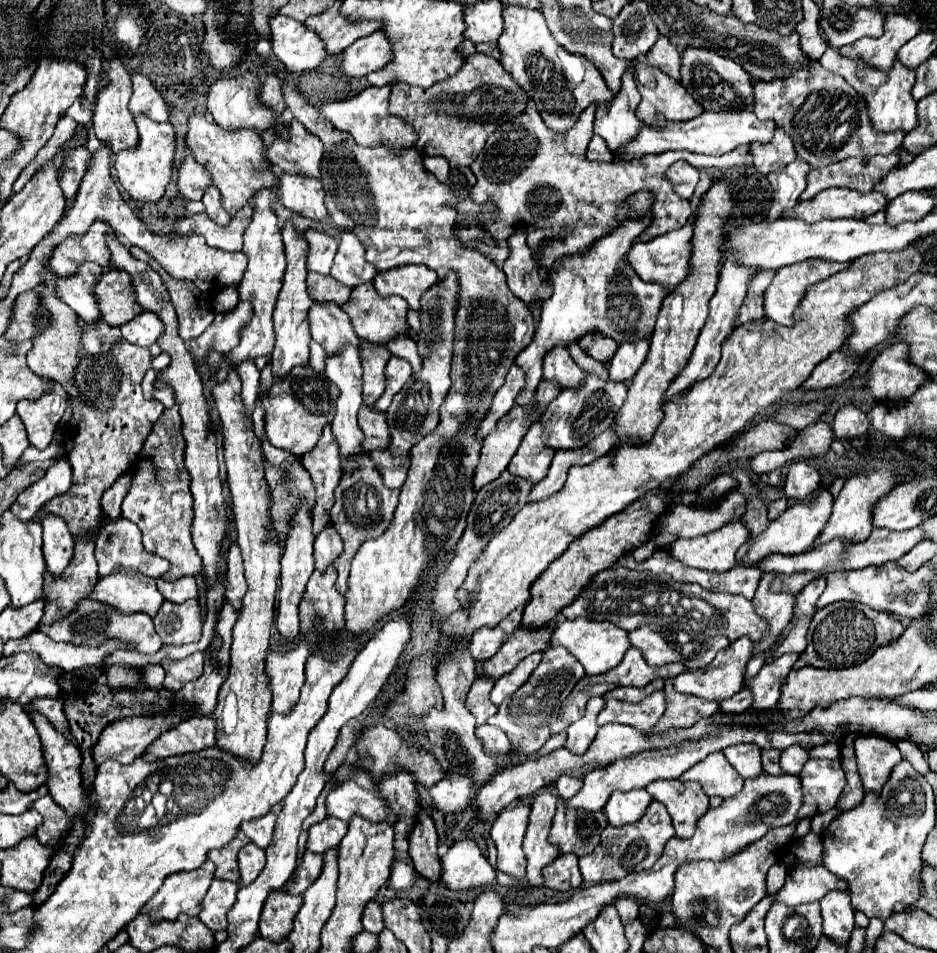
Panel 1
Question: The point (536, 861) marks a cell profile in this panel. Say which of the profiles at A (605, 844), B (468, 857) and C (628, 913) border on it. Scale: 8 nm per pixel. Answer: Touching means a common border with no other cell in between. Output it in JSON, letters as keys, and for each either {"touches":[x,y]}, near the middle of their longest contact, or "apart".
{"A":"apart","B":"apart","C":"apart"}

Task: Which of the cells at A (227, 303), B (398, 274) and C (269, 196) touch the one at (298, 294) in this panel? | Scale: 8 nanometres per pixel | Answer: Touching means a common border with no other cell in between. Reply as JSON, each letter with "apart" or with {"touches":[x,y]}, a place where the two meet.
{"A":"apart","B":"apart","C":{"touches":[278,293]}}

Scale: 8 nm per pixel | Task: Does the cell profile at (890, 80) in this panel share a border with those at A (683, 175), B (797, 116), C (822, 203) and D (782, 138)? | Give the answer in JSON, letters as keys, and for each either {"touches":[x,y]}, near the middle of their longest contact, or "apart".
{"A":"apart","B":{"touches":[862,98]},"C":"apart","D":"apart"}

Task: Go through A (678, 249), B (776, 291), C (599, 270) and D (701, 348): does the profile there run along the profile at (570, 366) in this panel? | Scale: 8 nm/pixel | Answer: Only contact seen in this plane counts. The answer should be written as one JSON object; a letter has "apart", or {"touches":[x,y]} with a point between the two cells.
{"A":"apart","B":"apart","C":{"touches":[545,356]},"D":"apart"}

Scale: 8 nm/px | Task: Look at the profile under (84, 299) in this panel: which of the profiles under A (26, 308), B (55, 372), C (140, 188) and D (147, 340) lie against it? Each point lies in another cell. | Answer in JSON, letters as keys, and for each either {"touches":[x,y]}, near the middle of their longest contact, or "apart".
{"A":"apart","B":{"touches":[67,305]},"C":"apart","D":"apart"}

